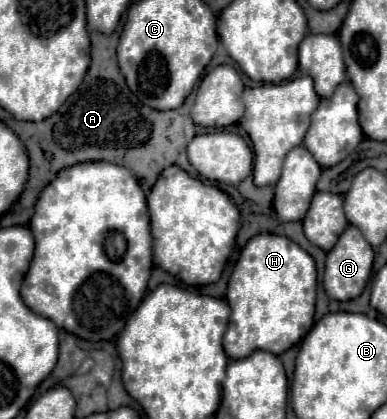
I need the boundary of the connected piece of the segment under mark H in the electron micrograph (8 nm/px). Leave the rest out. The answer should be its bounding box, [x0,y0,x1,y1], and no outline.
[224,233,316,359]

